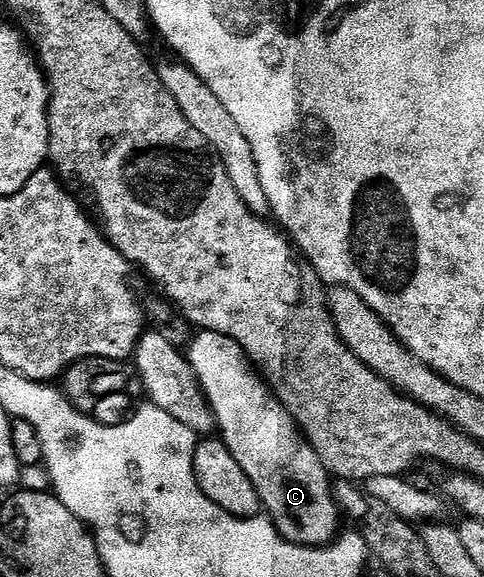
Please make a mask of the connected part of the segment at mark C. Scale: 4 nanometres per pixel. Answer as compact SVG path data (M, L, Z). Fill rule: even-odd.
M199 330L197 334L190 343L190 351L188 350L190 368L196 373L198 384L206 395L206 402L210 404L222 442L228 445L232 457L240 461L240 469L248 473L248 481L256 485L270 522L289 543L301 547L325 547L333 543L340 531L340 512L338 502L334 499L330 472L324 469L320 457L316 457L312 445L298 430L298 424L294 422L286 406L274 396L266 380L246 358L244 349L240 349L240 345L232 341L232 337L224 337L224 333Z

